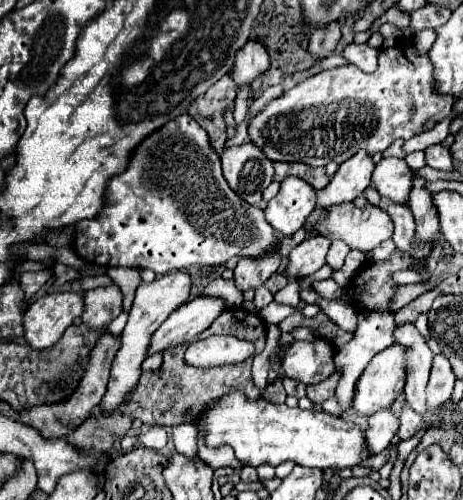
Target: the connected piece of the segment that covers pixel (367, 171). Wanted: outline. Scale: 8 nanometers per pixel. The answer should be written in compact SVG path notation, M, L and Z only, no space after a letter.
M359 150L351 160L345 160L329 186L321 192L317 192L317 208L321 206L333 206L355 200L369 184L371 184L371 172L373 172L373 160L367 156L367 152Z

